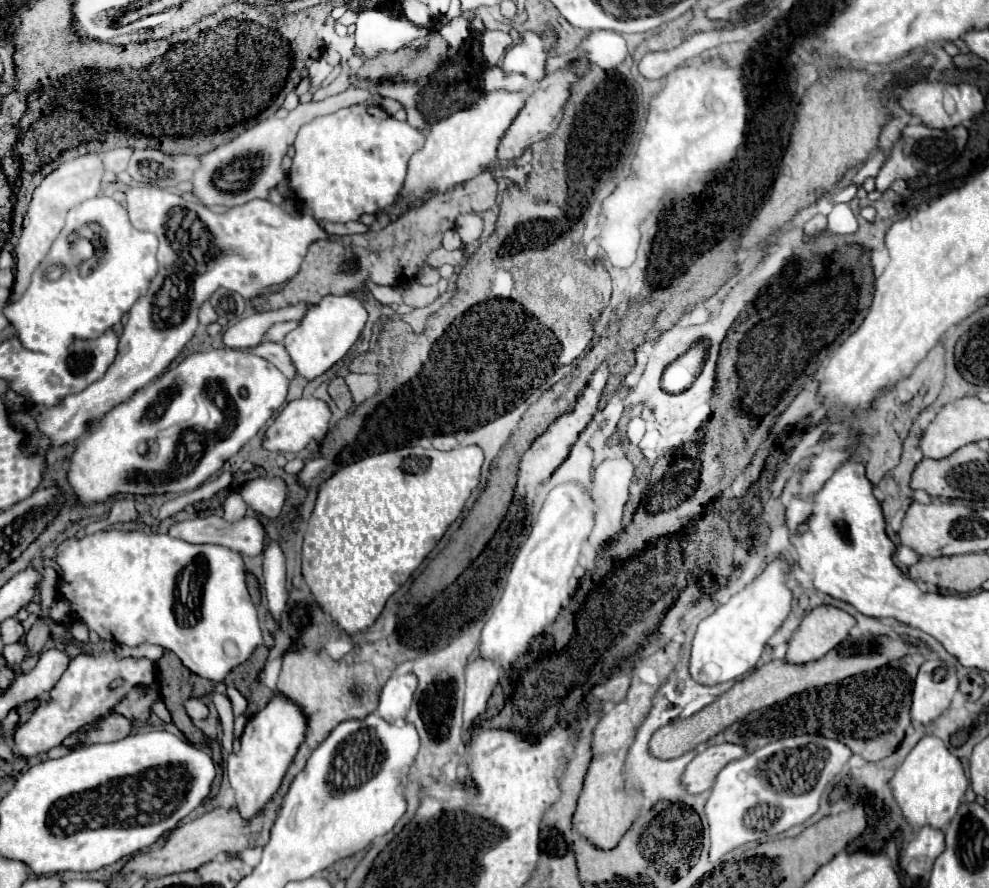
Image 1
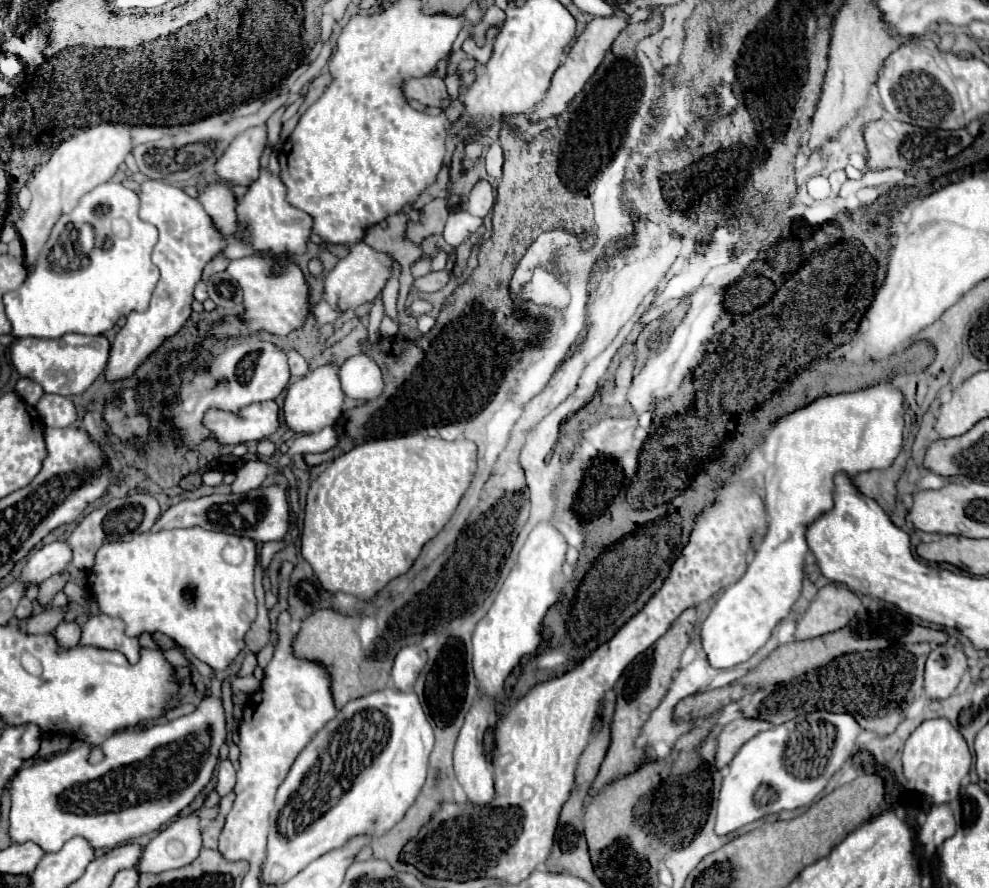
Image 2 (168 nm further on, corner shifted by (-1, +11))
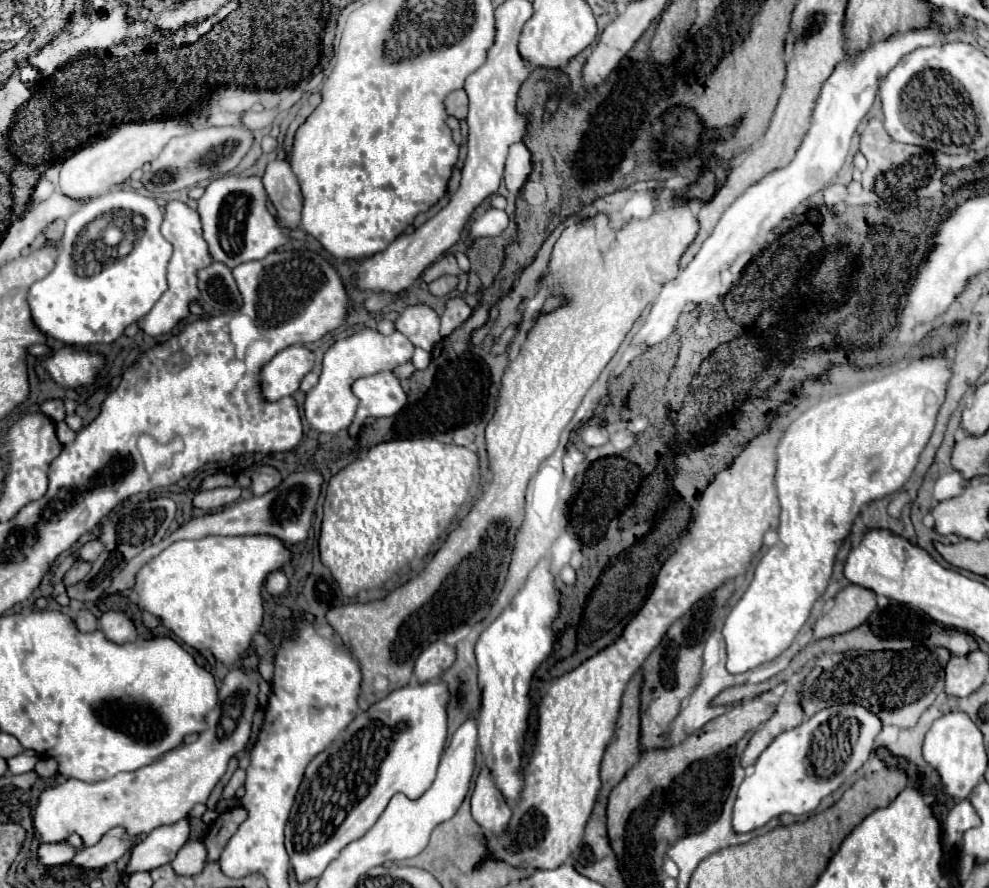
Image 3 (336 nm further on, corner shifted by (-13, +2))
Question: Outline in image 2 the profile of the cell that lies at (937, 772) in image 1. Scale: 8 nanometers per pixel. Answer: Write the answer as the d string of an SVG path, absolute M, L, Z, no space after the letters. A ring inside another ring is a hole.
M947 718L925 720L909 736L903 750L903 772L915 782L915 790L929 796L935 804L953 802L959 796L961 780L969 774L971 752L963 734Z

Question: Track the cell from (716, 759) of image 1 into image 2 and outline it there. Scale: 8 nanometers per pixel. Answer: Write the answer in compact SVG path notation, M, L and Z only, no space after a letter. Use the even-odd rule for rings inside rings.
M735 718L731 724L727 724L723 728L723 732L717 738L717 754L715 754L715 762L717 768L725 768L735 754L739 752L739 748L751 740L755 734L773 728L769 722L763 722L759 718Z

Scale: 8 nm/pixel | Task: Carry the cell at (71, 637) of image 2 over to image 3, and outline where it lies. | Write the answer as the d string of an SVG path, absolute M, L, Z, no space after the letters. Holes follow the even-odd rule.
M81 609L75 615L75 625L81 633L93 633L97 629L97 617L89 609Z

